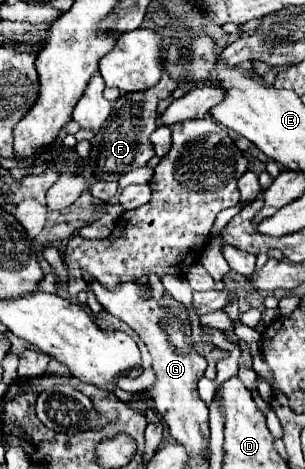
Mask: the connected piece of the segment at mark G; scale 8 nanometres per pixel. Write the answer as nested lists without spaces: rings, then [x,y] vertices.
[[[91,279],[89,289],[95,293],[97,301],[109,315],[127,323],[147,345],[153,359],[151,369],[155,373],[155,383],[151,389],[147,389],[147,393],[153,409],[167,423],[171,437],[179,443],[185,443],[189,451],[201,451],[209,439],[209,411],[207,405],[199,399],[197,381],[203,377],[207,361],[195,351],[193,341],[185,341],[185,333],[191,333],[189,309],[171,293],[165,293],[161,299],[153,299],[149,283],[125,281],[119,283],[117,289],[107,289],[99,281]]]

